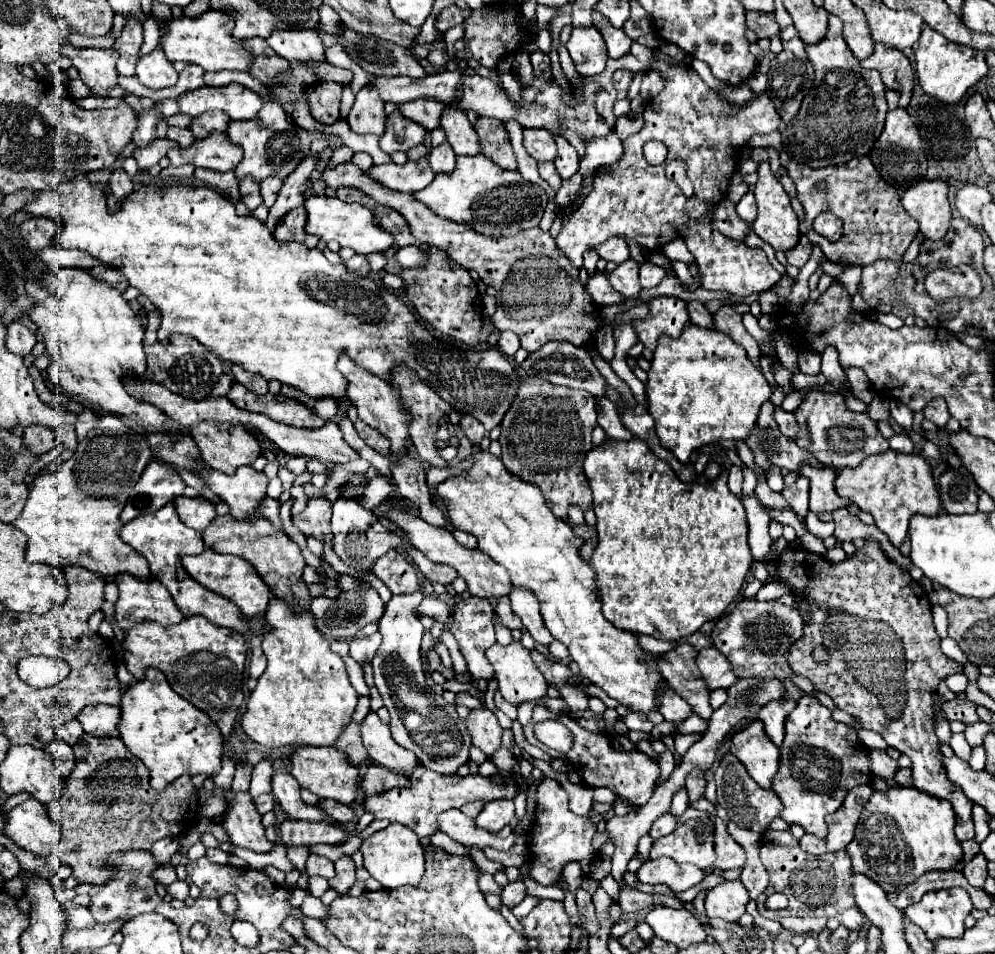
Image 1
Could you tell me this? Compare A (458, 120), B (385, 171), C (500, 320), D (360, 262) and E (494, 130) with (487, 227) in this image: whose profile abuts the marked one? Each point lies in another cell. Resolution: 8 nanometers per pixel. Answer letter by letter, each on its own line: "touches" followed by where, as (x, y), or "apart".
A: touches (468, 154)
B: touches (427, 185)
C: touches (465, 223)
D: apart
E: touches (497, 163)

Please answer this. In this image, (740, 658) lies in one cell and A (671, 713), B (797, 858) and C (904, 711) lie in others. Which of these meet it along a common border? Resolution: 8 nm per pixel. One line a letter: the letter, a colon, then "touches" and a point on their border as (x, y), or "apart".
A: apart
B: apart
C: touches (798, 640)

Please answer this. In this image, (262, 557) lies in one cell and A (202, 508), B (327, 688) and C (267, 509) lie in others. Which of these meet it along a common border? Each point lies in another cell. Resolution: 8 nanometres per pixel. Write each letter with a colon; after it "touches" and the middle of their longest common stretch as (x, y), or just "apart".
A: touches (208, 524)
B: touches (288, 603)
C: touches (271, 523)

